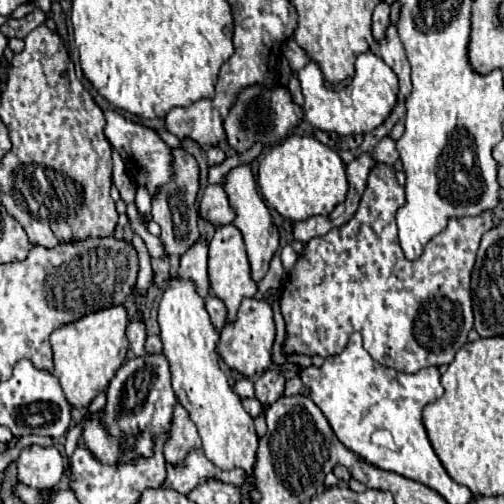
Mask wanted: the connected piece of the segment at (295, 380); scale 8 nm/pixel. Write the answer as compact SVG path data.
M293 376L288 378L285 383L284 396L294 396L297 394L303 394L304 396L308 396L308 390L305 388L299 376Z

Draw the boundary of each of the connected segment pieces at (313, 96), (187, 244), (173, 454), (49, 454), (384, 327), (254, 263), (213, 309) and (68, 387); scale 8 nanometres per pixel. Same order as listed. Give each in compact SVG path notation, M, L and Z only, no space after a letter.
M363 52L357 56L355 76L351 84L341 90L325 88L321 70L313 62L301 68L297 72L297 78L301 82L303 96L305 96L305 104L303 104L305 118L313 128L319 128L323 132L335 132L339 136L367 134L377 126L381 126L397 104L397 94L399 94L397 74L373 52Z
M173 150L175 156L175 172L173 180L165 184L153 198L153 220L161 226L161 242L169 256L183 256L195 242L199 240L199 228L197 228L197 210L195 210L195 198L199 188L199 166L191 154L185 150Z
M177 404L175 414L173 414L171 436L165 444L165 458L169 464L183 464L185 456L199 448L201 448L201 438L197 434L197 428L191 422L185 408L181 404Z
M27 446L15 460L19 468L19 480L31 488L55 488L65 472L63 458L55 446Z
M377 164L373 166L369 180L367 180L367 190L361 196L359 208L353 214L353 218L349 222L345 222L339 228L329 230L323 236L317 236L313 240L307 242L307 248L303 252L303 256L297 260L293 272L289 274L289 278L283 284L283 294L281 294L281 312L285 318L285 326L287 326L287 338L285 338L285 352L305 352L307 356L323 356L329 358L333 354L341 354L347 346L347 340L353 332L361 332L363 336L363 346L365 350L371 354L373 360L377 360L383 366L401 370L401 372L419 372L421 368L427 366L441 366L441 364L451 364L455 354L459 352L459 348L467 342L467 334L473 328L473 310L471 310L471 290L469 290L469 278L471 278L471 270L475 264L475 256L477 256L477 248L479 248L479 240L481 236L493 228L493 214L485 212L485 216L477 216L477 218L465 218L465 220L449 220L445 232L437 234L433 240L429 240L429 244L425 246L425 252L421 258L417 258L415 262L405 260L401 246L397 244L397 226L395 226L395 212L397 208L401 208L401 204L405 204L405 190L395 182L395 174L393 168L387 164Z
M239 164L239 166L231 168L223 178L223 190L227 192L229 204L237 216L233 220L233 226L239 228L239 232L243 234L243 240L245 240L245 248L247 248L247 256L249 256L249 264L251 264L251 276L255 282L259 282L267 274L269 262L279 248L279 230L273 224L267 204L263 202L263 198L257 192L257 182L255 182L251 164Z
M209 294L207 300L205 300L205 308L209 312L209 318L211 318L211 324L217 332L221 332L221 328L225 326L225 304L221 300L217 300L217 296Z
M113 306L101 312L83 316L81 320L73 324L65 324L65 328L59 328L57 332L53 332L51 374L59 380L63 394L73 408L87 408L91 400L107 388L109 380L115 376L115 372L125 362L127 350L129 350L127 336L125 336L127 322L129 318L127 318L125 306Z

